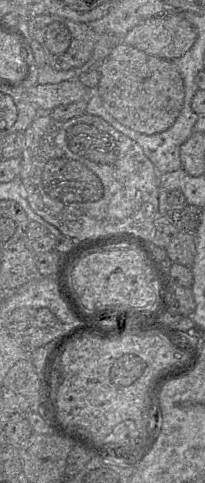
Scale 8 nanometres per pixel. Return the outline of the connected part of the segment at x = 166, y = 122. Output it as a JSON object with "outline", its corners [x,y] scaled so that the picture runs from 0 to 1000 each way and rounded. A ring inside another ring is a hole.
{"outline":[[[590,83],[473,143],[488,168],[463,188],[527,234],[615,263],[746,280],[829,265],[873,240],[898,170],[839,126],[712,112]]]}

